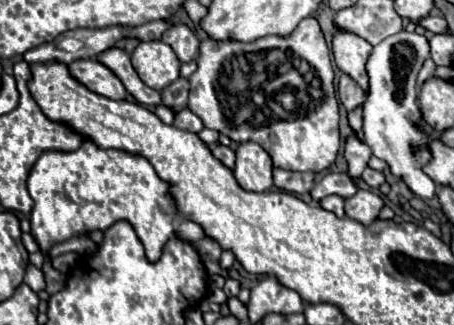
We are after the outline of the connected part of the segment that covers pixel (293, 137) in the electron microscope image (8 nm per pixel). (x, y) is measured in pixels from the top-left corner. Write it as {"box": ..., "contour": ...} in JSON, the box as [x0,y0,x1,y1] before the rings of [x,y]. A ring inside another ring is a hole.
{"box":[188,18,340,172],"contour":[[[304,18],[298,28],[288,36],[264,36],[256,42],[216,42],[202,40],[198,70],[190,80],[188,108],[204,122],[206,128],[226,134],[234,142],[256,142],[272,158],[274,168],[296,172],[322,172],[326,170],[340,150],[338,130],[338,102],[334,96],[334,70],[330,50],[322,36],[316,18]],[[272,54],[272,60],[266,56]]]}

